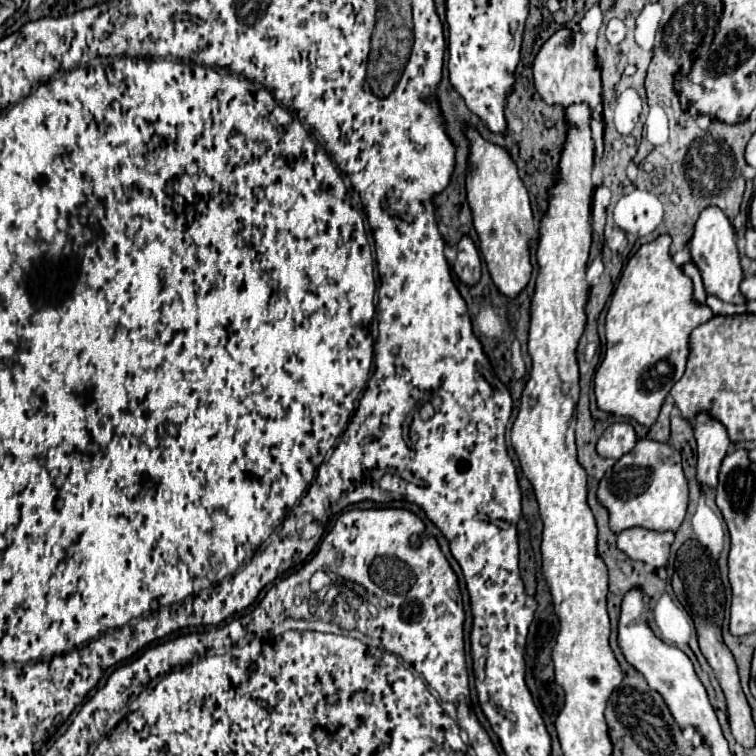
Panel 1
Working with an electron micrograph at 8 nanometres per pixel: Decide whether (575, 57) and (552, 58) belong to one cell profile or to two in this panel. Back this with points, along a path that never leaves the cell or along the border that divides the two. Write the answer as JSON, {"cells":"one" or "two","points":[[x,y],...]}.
{"cells":"one","points":[[563,53]]}

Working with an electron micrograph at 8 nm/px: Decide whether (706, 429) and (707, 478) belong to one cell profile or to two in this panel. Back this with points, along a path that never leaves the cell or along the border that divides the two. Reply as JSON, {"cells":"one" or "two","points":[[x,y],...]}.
{"cells":"one","points":[[713,437],[702,476]]}

